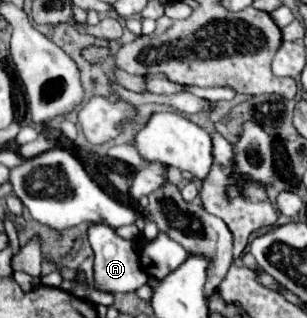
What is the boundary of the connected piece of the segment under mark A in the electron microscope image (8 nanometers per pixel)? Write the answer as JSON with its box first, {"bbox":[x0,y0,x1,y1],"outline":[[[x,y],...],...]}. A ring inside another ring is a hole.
{"bbox":[88,223,148,293],"outline":[[[92,223],[88,227],[88,241],[94,251],[94,283],[98,291],[104,293],[130,293],[146,285],[148,273],[140,269],[138,259],[138,245],[134,241],[126,241],[116,235],[116,231],[106,223]]]}

